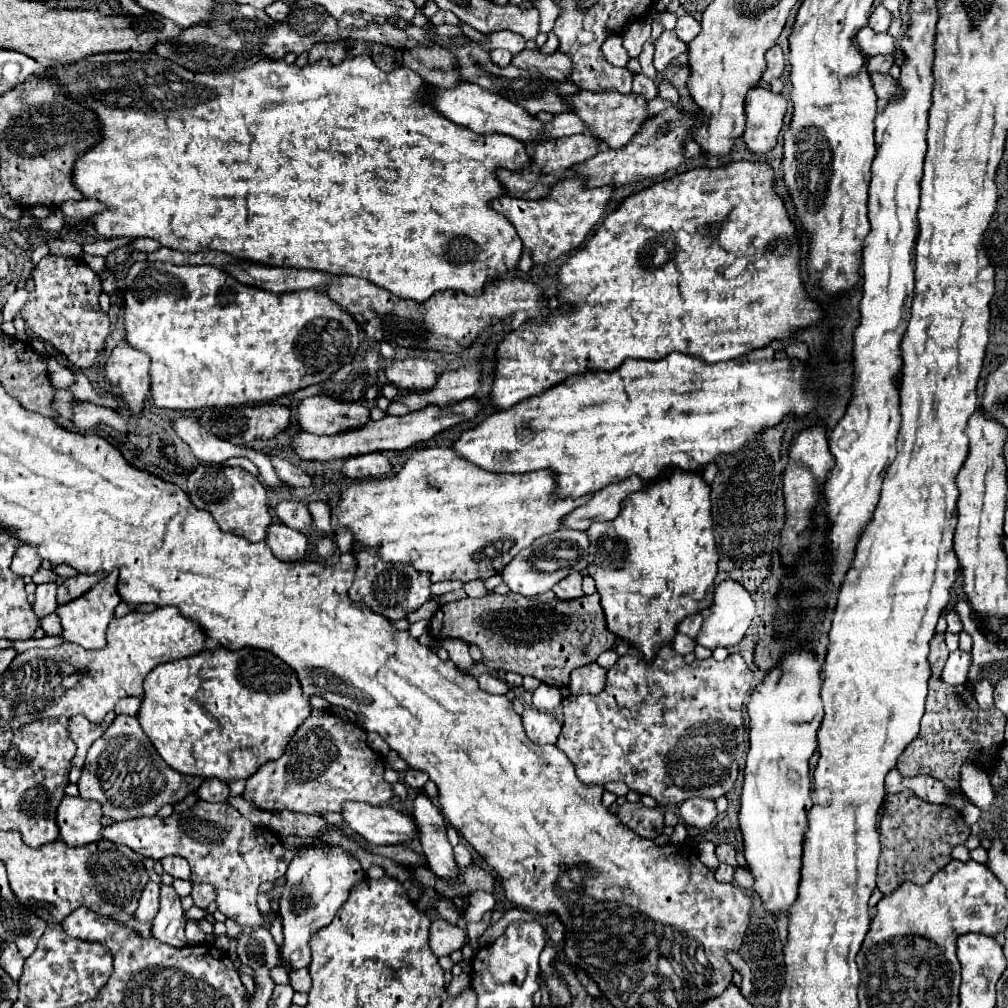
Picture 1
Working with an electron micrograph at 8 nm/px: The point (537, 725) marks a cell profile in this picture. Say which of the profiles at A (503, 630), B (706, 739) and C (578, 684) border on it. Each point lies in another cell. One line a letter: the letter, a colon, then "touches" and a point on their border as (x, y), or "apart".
A: apart
B: touches (559, 732)
C: apart

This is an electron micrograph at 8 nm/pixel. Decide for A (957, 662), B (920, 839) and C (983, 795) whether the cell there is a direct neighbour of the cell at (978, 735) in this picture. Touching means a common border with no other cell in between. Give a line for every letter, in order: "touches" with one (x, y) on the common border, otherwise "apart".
A: touches (941, 672)
B: touches (952, 807)
C: touches (960, 773)

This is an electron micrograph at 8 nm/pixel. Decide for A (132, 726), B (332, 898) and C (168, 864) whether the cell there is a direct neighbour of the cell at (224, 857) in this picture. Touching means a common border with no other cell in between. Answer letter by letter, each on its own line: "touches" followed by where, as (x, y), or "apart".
A: touches (135, 817)
B: touches (292, 859)
C: touches (184, 858)

